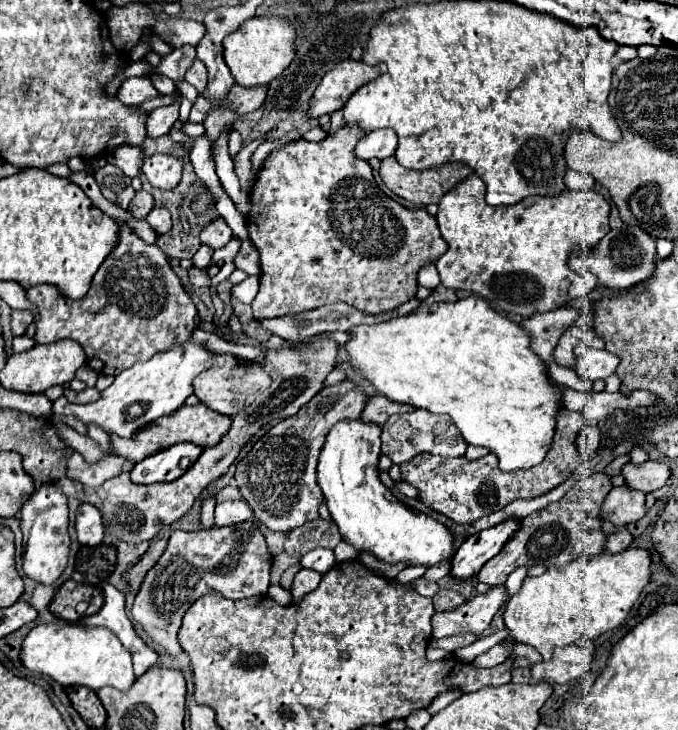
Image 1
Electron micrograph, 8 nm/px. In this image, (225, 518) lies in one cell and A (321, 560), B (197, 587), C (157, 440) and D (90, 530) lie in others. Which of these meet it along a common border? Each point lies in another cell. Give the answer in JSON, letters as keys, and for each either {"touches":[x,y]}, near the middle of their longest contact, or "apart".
{"A":"apart","B":{"touches":[233,524]},"C":"apart","D":"apart"}

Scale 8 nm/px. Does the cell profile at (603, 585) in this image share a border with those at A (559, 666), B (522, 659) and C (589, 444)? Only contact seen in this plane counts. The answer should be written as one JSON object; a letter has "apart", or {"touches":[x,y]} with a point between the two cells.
{"A":{"touches":[554,648]},"B":{"touches":[529,646]},"C":"apart"}

